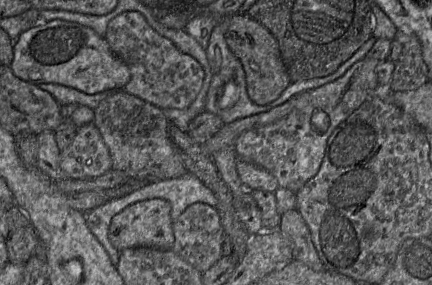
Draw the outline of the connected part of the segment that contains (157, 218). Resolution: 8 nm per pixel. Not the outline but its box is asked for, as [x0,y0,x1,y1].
[108,198,174,251]

